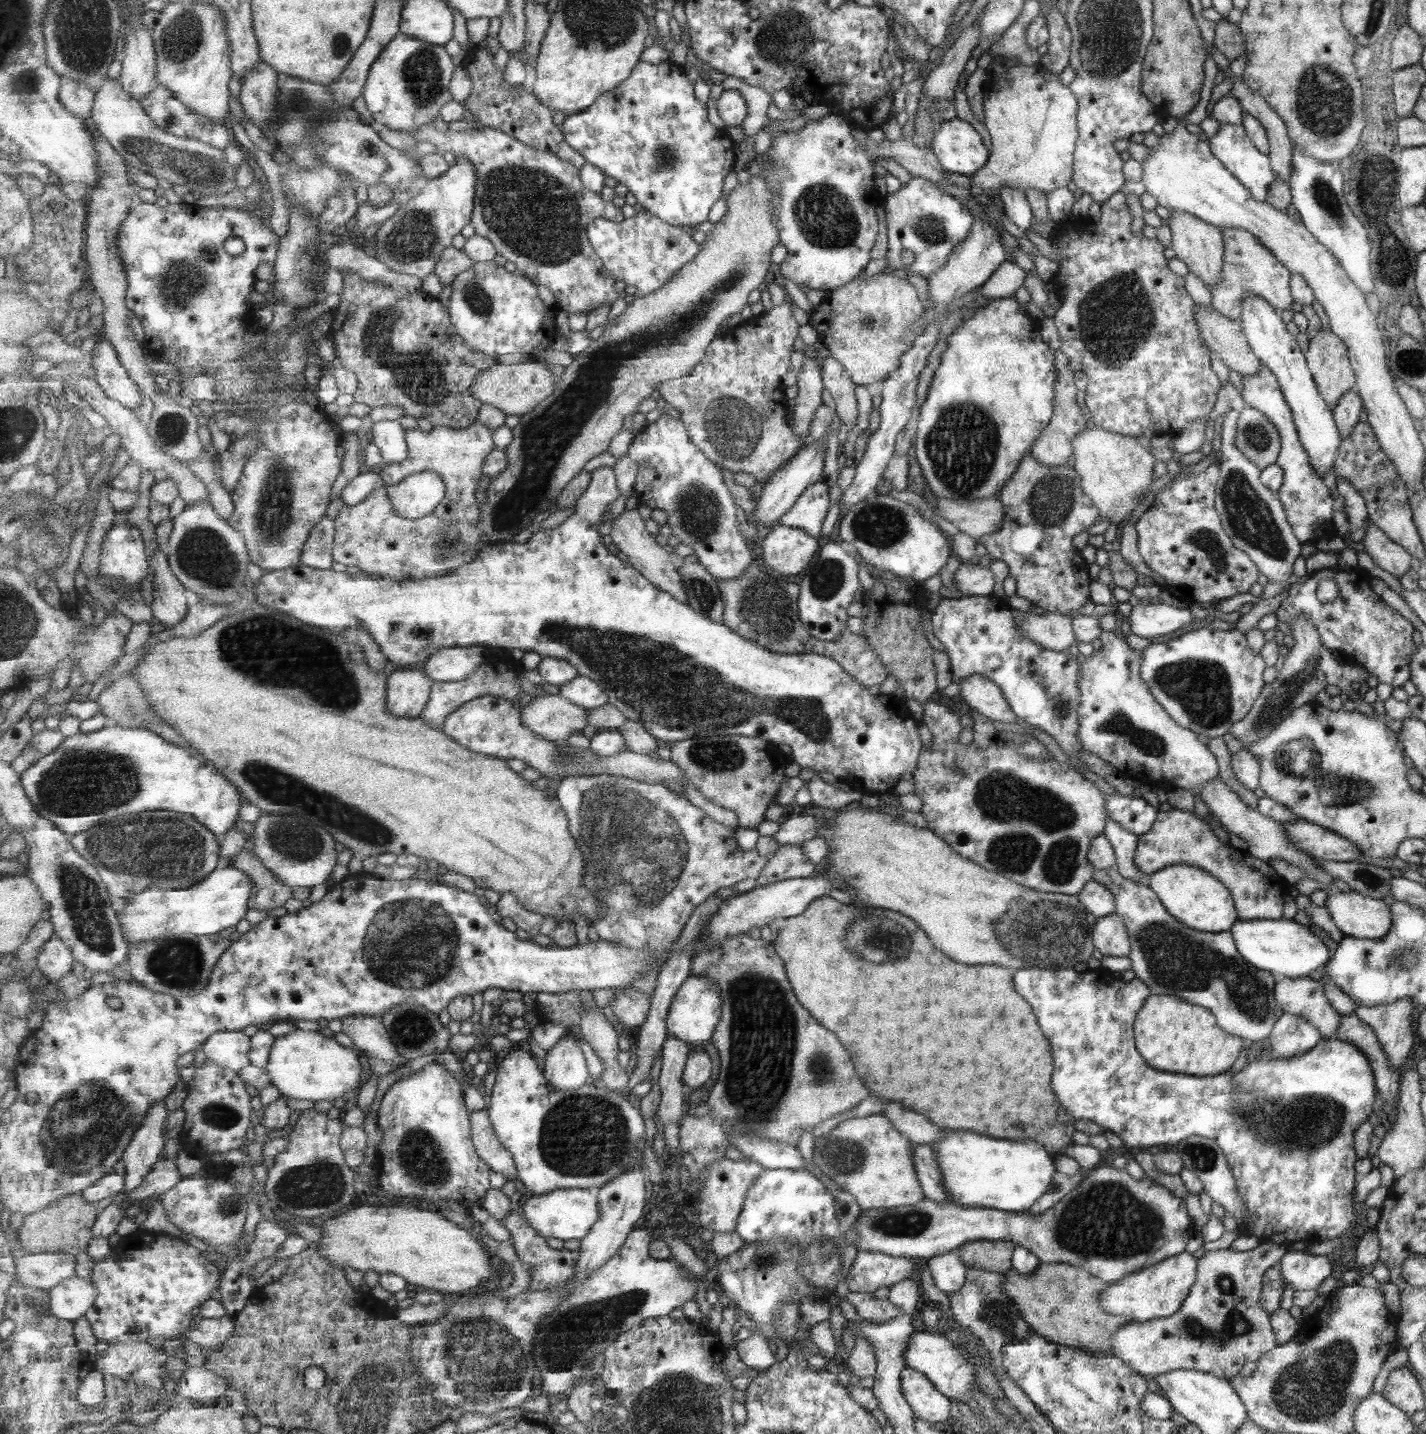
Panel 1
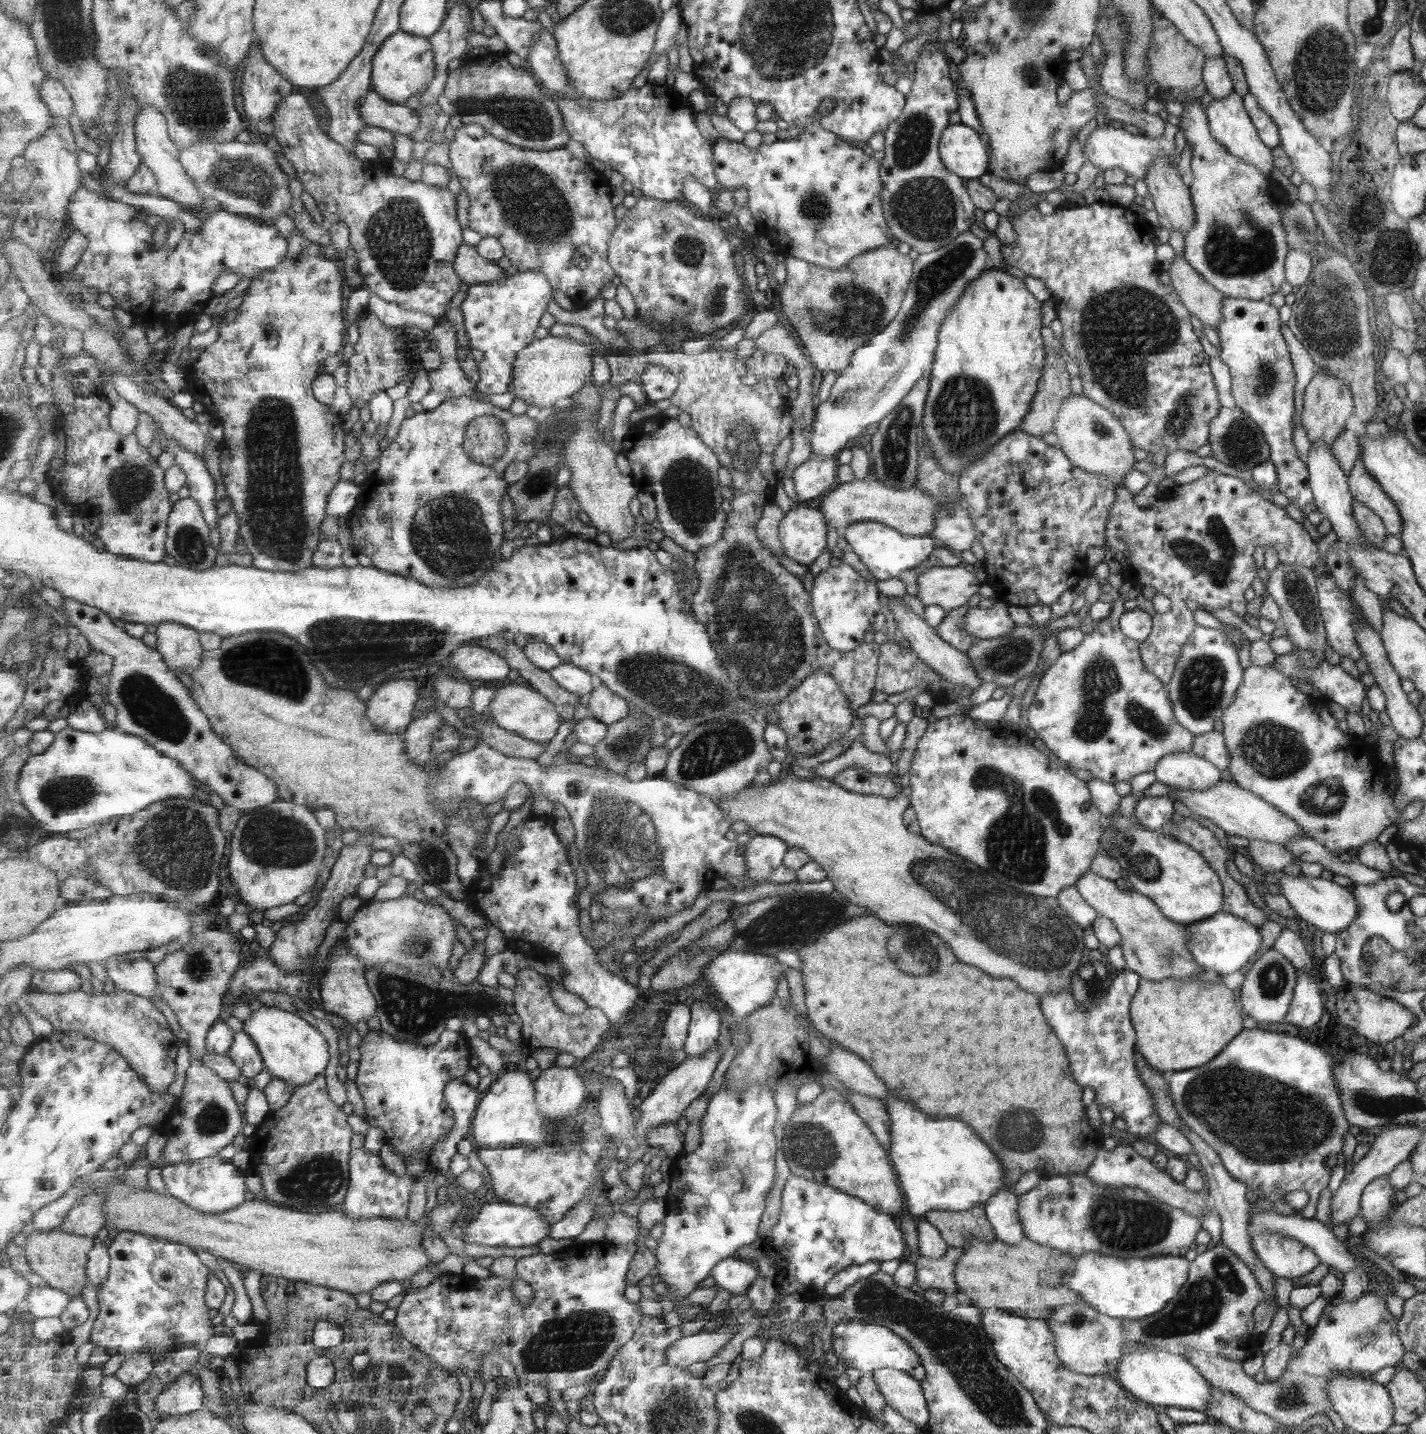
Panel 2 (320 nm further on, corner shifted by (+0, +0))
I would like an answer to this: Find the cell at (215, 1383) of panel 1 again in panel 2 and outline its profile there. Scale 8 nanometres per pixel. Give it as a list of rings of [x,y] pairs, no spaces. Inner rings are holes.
[[[183,1373],[167,1390],[154,1398],[158,1418],[164,1414],[187,1415],[205,1409],[205,1393],[197,1376]]]

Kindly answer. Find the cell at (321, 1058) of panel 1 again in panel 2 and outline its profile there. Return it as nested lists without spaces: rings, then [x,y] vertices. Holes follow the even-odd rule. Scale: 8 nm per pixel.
[[[262,1005],[243,1021],[245,1031],[258,1045],[266,1070],[296,1087],[312,1083],[325,1072],[329,1064],[329,1046],[321,1032],[308,1024],[297,1012],[286,1012],[277,1007]]]

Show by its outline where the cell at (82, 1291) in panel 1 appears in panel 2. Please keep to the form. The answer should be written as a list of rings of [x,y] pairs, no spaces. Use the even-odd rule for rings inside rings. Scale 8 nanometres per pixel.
[[[44,1285],[31,1290],[25,1298],[25,1306],[34,1318],[60,1317],[69,1306],[72,1297],[69,1294]]]

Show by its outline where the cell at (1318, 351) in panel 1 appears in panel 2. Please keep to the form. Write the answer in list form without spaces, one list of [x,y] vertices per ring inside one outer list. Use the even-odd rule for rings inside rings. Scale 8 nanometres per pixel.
[[[1319,370],[1304,388],[1303,400],[1299,421],[1307,440],[1312,444],[1322,442],[1330,446],[1350,425],[1354,403],[1350,395],[1349,385],[1345,381],[1339,380],[1338,377],[1331,376],[1329,372]]]

